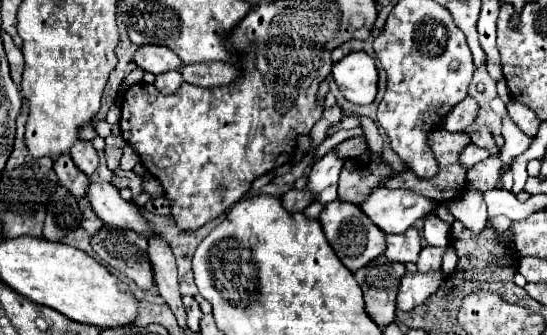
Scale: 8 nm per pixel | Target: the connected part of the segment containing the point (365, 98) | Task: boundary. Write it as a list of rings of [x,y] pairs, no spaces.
[[[365,52],[347,54],[333,66],[333,78],[351,104],[371,104],[377,94],[377,70]]]

